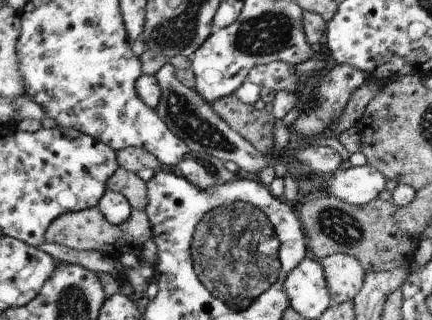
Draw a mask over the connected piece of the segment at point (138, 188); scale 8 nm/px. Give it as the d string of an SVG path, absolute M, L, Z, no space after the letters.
M118 168L116 174L109 180L107 190L117 191L131 202L133 209L143 209L148 203L146 182L136 173Z

